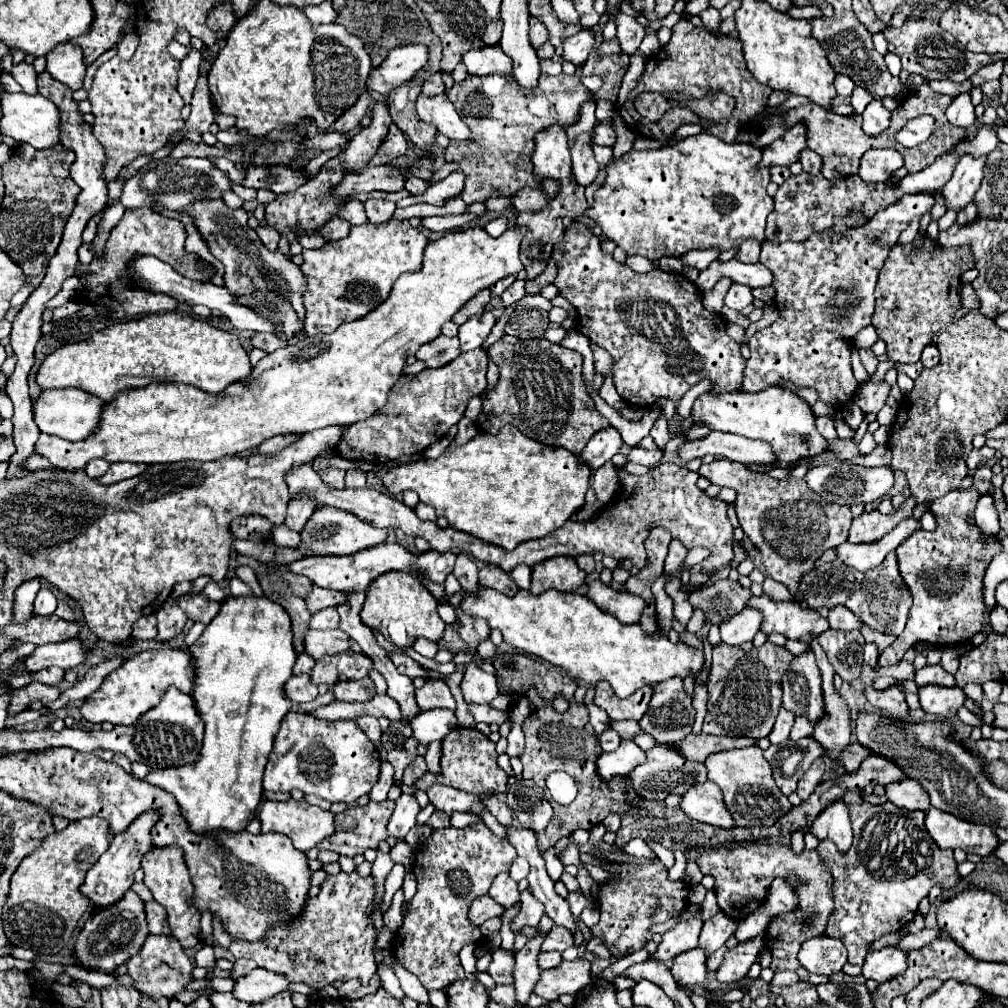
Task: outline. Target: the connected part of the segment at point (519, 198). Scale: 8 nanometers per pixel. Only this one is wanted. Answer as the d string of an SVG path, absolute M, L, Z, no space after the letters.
M523 188L513 196L513 208L519 212L541 212L547 208L547 194L543 194L539 188Z

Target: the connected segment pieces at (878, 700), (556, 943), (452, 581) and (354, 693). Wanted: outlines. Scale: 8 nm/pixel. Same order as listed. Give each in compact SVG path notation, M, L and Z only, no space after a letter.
M867 686L865 696L873 708L877 708L879 712L883 712L887 716L891 716L895 720L907 720L909 718L909 706L905 702L905 694L901 690L897 690L895 686L889 686L887 690L881 690L881 692Z
M553 926L553 930L545 936L545 942L541 944L543 950L567 950L573 946L573 934L567 932L567 928L559 928L559 926Z
M453 573L447 576L444 582L444 588L445 588L445 596L442 600L438 601L439 604L448 604L446 600L448 599L448 596L454 594L457 591L462 590L461 584L457 580L457 578L455 578Z
M371 678L345 680L333 686L333 694L341 702L367 702L375 696L375 684Z

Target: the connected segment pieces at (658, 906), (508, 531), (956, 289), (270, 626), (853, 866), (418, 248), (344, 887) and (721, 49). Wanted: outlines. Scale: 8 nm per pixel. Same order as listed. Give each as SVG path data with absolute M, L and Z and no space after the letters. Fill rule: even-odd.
M653 860L653 864L621 862L603 868L613 874L619 874L621 880L617 884L611 882L601 886L601 920L591 928L591 936L599 938L613 956L625 956L641 950L645 946L645 936L651 930L651 926L671 920L687 906L689 886L683 880L671 882L667 876L667 868L659 860Z
M503 426L497 436L479 432L465 446L447 448L437 460L403 464L387 472L383 484L391 494L415 490L423 504L435 508L437 516L447 516L451 528L511 550L525 540L541 538L555 532L555 528L561 528L569 516L573 516L585 504L591 474L591 468L579 464L579 456L571 456L571 452L563 448L547 448L547 444L529 440L529 436L519 432L515 426Z
M919 234L911 244L895 244L885 260L877 288L873 326L887 344L887 354L893 362L917 362L921 350L933 342L935 334L953 320L961 308L961 274L975 266L969 248L949 250Z
M245 596L221 602L217 616L207 624L201 638L189 648L197 668L197 678L193 686L193 700L201 720L205 722L205 738L201 756L193 766L177 766L165 770L153 770L147 776L147 782L171 792L183 812L183 818L189 820L189 828L195 834L209 834L217 830L241 832L255 818L257 808L263 800L263 770L267 756L273 748L275 734L281 720L291 710L291 702L283 692L283 684L293 676L295 648L293 648L293 630L289 612L283 610L277 602L267 596Z
M849 792L843 802L847 804L849 814L851 814L853 846L849 848L847 856L845 854L839 856L835 844L827 842L827 840L823 840L815 850L819 852L819 856L823 856L823 864L827 864L827 868L833 876L831 892L833 892L835 908L833 908L831 916L827 918L825 934L839 938L849 952L849 962L861 966L865 960L865 954L867 954L867 946L873 940L877 940L885 934L897 932L913 920L913 916L917 914L919 902L929 894L931 886L939 884L943 890L949 890L949 888L957 886L963 878L957 872L957 862L953 858L953 852L939 850L937 844L931 840L929 832L925 830L925 824L923 824L925 812L921 812L921 810L909 812L909 810L897 808L891 802L885 802L881 806L873 806L873 804L865 802L859 792ZM889 846L895 846L895 848L901 846L903 852L899 854L895 850L891 850Z
M389 220L379 226L363 224L351 226L351 232L343 240L333 240L319 250L303 250L305 262L301 264L307 276L307 294L303 296L307 318L307 336L329 334L343 322L353 322L375 310L387 300L393 282L403 272L419 272L423 250L429 238L413 228L407 220Z
M357 872L329 876L321 886L321 894L307 900L303 916L287 926L275 926L267 936L265 944L233 942L231 954L235 958L251 958L257 966L285 974L291 982L305 982L315 990L335 980L359 980L363 986L369 984L377 972L373 958L375 930L371 922L373 912L373 878L361 878Z
M679 20L673 26L673 36L667 46L663 46L655 56L649 56L645 62L645 72L639 78L633 94L639 92L659 92L669 100L687 102L687 94L691 100L699 100L707 94L725 92L731 94L737 102L735 118L741 124L749 124L765 110L769 94L773 92L765 84L759 84L745 66L741 42L737 38L729 38L725 34L713 34L703 28L693 26L689 20ZM699 56L699 58L693 58ZM697 66L697 68L693 68ZM687 72L697 72L687 80Z

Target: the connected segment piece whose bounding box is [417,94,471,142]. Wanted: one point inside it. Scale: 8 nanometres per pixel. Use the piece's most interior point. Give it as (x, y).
(437, 110)

